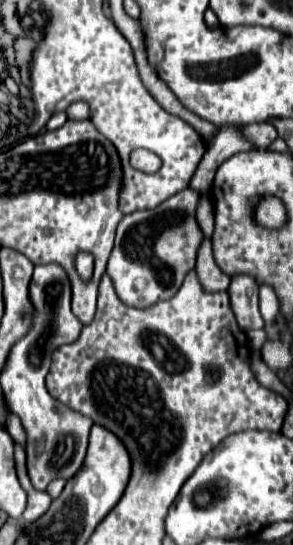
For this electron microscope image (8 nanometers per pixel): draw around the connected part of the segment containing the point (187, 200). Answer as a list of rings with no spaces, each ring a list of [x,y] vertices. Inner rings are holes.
[[[183,189],[155,209],[135,211],[121,219],[107,275],[123,303],[129,307],[151,307],[179,291],[185,275],[195,267],[195,253],[203,241],[195,221],[197,199],[199,193],[195,189]]]

